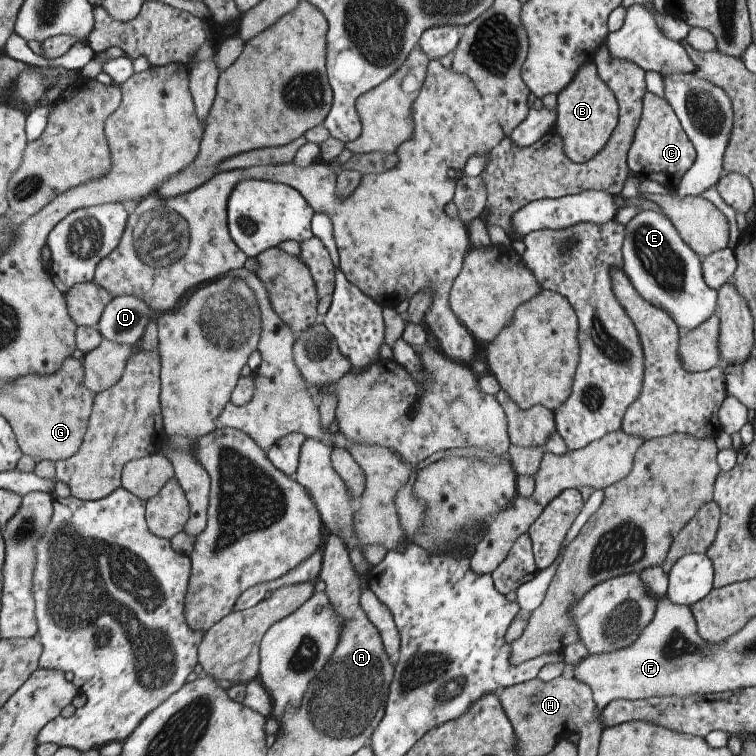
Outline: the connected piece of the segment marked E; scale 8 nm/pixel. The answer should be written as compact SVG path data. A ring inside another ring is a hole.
M640 211L623 227L623 271L646 302L665 310L682 331L696 328L712 313L718 312L718 293L705 283L702 258L682 240L664 213Z

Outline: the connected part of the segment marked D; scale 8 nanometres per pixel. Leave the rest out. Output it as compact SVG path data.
M120 295L114 297L104 307L96 327L103 339L109 340L112 343L120 343L121 345L136 348L143 338L147 324L154 317L153 310L143 300L135 296Z

